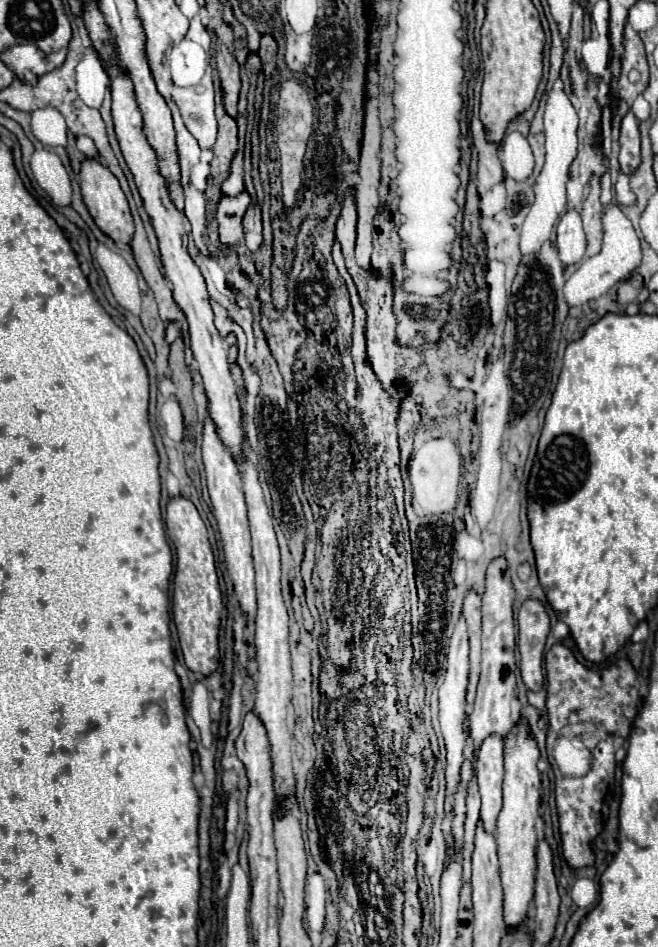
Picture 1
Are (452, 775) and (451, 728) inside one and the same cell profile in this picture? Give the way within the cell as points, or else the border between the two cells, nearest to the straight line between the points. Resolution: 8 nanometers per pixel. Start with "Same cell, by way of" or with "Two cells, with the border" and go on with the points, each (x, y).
Same cell, by way of (454, 752)

